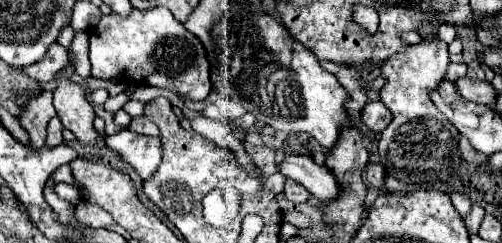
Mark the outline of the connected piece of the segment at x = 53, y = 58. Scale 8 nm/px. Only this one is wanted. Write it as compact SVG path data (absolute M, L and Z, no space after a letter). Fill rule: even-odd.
M55 43L51 47L51 53L47 53L47 57L43 61L31 65L31 69L23 69L23 73L43 85L43 83L49 83L51 79L55 79L55 75L63 69L63 65L67 65L67 49L63 49L59 43Z

